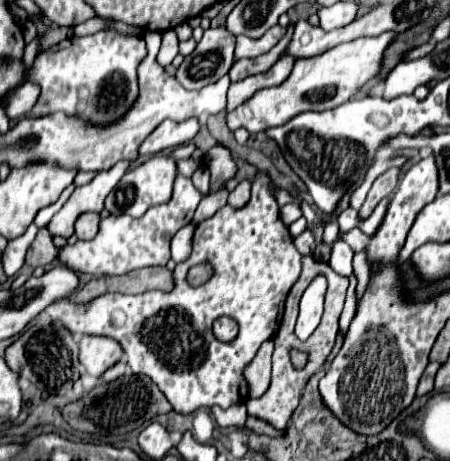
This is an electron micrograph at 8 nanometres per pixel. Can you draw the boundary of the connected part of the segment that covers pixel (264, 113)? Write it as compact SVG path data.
M384 32L376 38L356 38L352 42L338 44L336 48L314 56L314 58L300 58L294 64L292 74L286 82L276 88L258 90L258 98L252 98L238 106L236 110L228 112L228 126L230 130L246 128L248 132L266 132L268 128L282 126L284 122L292 120L294 116L310 110L328 110L344 104L352 98L370 78L374 78L380 70L382 54L388 42L394 38L394 32Z

